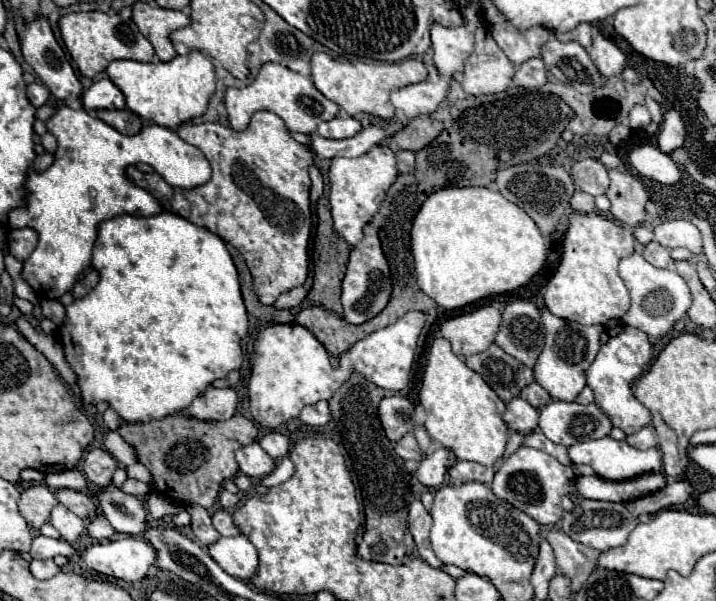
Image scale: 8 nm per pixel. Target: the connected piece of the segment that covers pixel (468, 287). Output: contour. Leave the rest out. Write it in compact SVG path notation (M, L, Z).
M448 187L432 193L412 223L412 255L418 287L444 309L460 309L478 299L524 287L546 263L546 245L524 209L486 187Z

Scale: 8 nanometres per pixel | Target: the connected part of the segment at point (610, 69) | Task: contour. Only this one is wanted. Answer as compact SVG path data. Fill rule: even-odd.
M598 35L598 37L594 39L590 57L592 57L592 61L596 63L600 75L604 75L604 77L620 75L622 69L624 69L624 65L626 65L624 53L622 53L612 41L604 39L602 35Z

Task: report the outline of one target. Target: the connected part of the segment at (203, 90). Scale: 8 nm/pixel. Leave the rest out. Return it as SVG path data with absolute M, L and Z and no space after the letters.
M190 51L190 55L176 55L172 61L164 63L154 59L152 63L142 61L112 61L106 69L114 85L124 93L126 107L146 121L156 125L178 129L180 123L206 113L208 101L216 89L216 75L212 61L200 53Z

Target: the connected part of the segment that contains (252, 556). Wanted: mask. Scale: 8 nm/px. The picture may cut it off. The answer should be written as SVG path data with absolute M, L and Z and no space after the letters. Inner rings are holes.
M220 537L208 545L208 555L232 577L248 581L258 569L258 553L254 545L242 537Z

